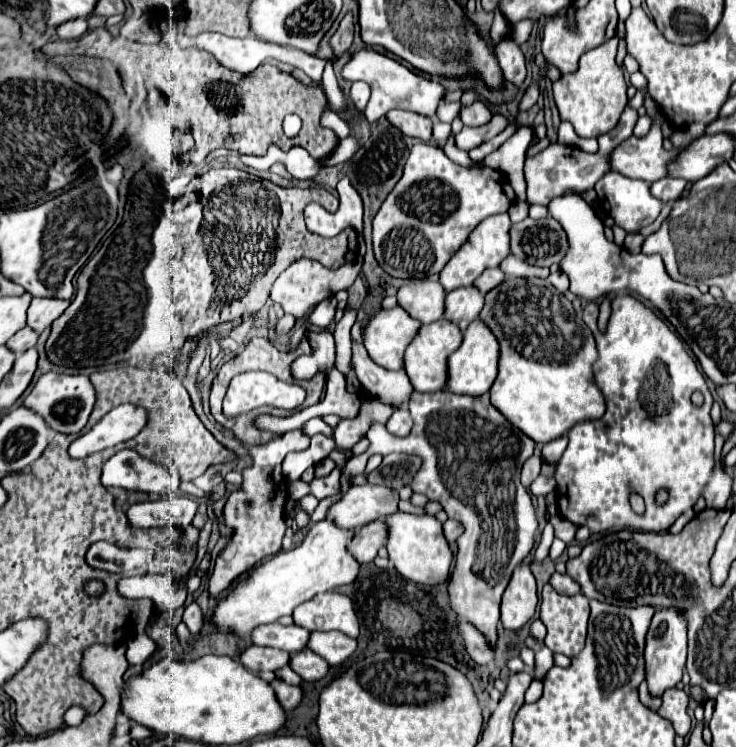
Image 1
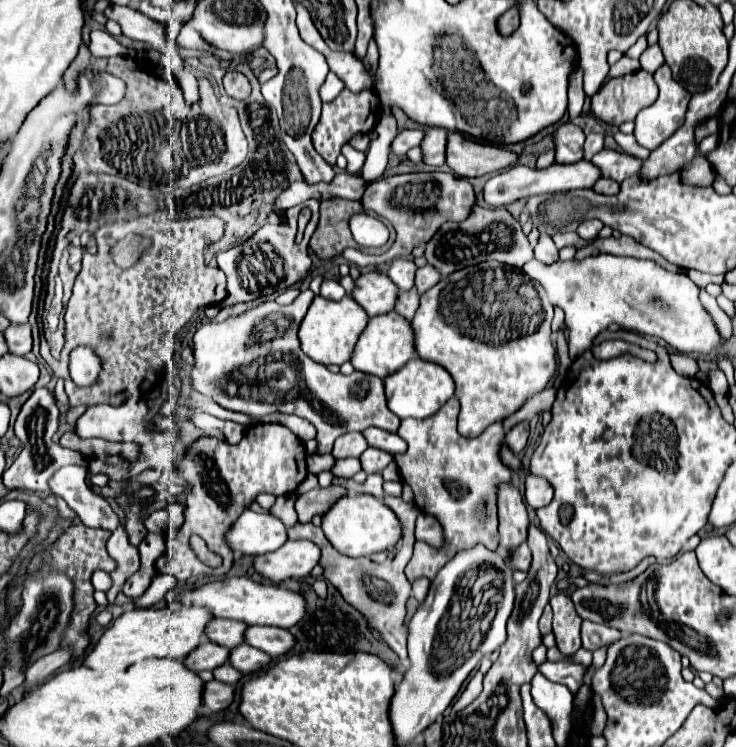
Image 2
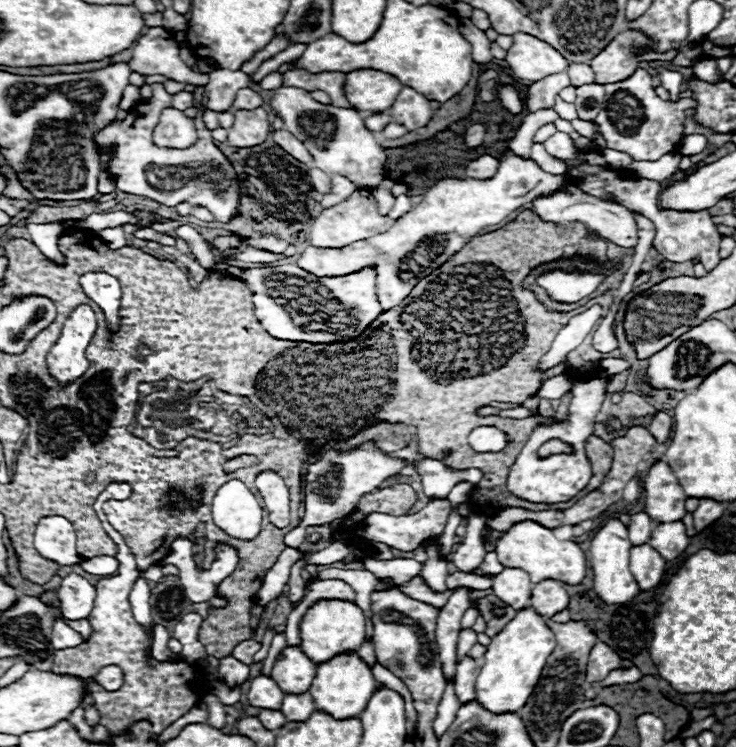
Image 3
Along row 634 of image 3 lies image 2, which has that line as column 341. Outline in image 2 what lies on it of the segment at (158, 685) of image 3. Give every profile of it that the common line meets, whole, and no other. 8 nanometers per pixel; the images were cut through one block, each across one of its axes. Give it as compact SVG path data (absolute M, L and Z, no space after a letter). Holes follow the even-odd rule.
M342 90L332 102L322 104L322 118L316 124L314 132L312 132L312 144L316 148L316 152L328 162L328 164L336 164L336 158L340 154L340 148L356 134L368 134L376 122L378 122L378 114L380 114L380 102L374 90L362 90L362 92L350 92L350 90Z

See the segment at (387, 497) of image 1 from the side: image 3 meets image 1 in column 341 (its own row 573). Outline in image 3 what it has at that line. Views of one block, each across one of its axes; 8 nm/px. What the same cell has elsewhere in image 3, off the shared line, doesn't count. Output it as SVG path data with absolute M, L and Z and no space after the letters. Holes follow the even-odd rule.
M504 568L500 574L492 578L492 582L494 596L510 604L514 610L528 608L532 596L532 582L526 572L522 572L520 568Z

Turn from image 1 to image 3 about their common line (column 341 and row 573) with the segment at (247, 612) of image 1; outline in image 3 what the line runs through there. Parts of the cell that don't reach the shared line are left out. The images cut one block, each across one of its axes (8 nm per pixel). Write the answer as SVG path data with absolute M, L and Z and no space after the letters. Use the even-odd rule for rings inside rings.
M520 522L514 524L508 532L494 540L494 550L498 560L506 568L522 568L530 574L530 580L538 584L540 580L556 580L570 586L576 586L586 576L586 554L580 544L572 540L558 540L554 538L552 530L536 524L536 522Z

